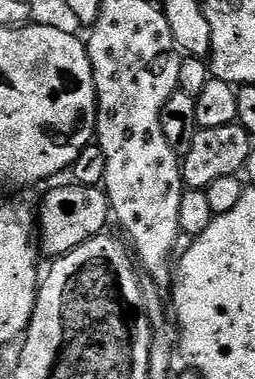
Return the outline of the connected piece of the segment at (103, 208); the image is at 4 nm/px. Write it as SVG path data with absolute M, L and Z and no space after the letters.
M75 184L56 187L48 191L38 205L38 242L41 253L57 258L71 252L76 246L101 235L111 218L110 202L101 187L80 187Z

